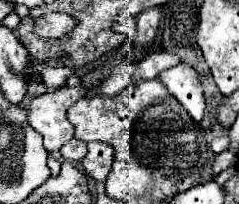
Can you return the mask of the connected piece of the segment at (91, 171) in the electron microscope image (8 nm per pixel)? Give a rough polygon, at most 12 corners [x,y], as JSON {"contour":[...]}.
{"contour":[[89,142],[85,176],[105,182],[113,162],[109,144]]}

